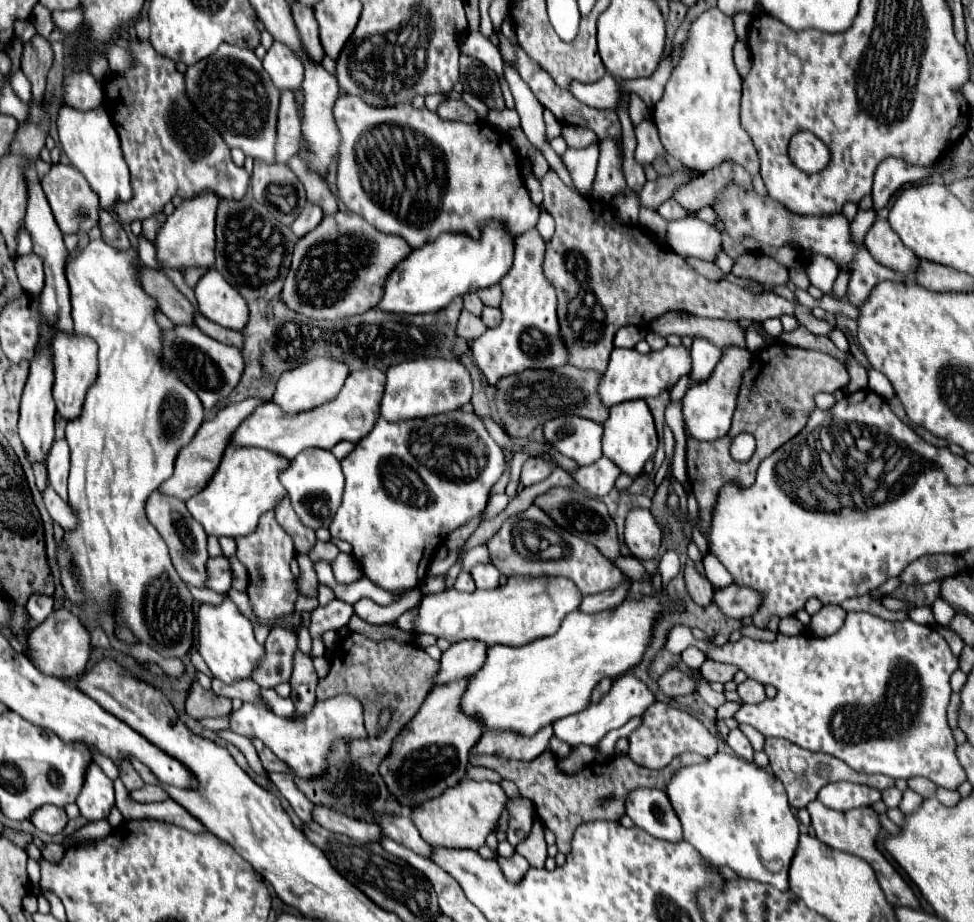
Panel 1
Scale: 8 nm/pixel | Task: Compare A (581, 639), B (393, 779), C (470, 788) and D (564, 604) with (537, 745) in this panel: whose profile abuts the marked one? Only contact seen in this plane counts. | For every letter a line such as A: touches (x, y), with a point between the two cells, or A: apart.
A: touches (518, 732)
B: touches (478, 739)
C: apart
D: apart

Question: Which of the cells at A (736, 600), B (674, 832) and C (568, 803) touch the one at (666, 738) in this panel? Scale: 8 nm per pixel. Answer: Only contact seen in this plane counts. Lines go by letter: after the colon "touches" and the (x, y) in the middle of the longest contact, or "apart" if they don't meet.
A: apart
B: apart
C: touches (651, 768)

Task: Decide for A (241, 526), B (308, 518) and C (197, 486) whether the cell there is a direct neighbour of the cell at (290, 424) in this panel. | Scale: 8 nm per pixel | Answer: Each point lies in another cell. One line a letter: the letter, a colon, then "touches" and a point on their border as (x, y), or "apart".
A: touches (262, 448)
B: touches (309, 448)
C: touches (247, 418)

